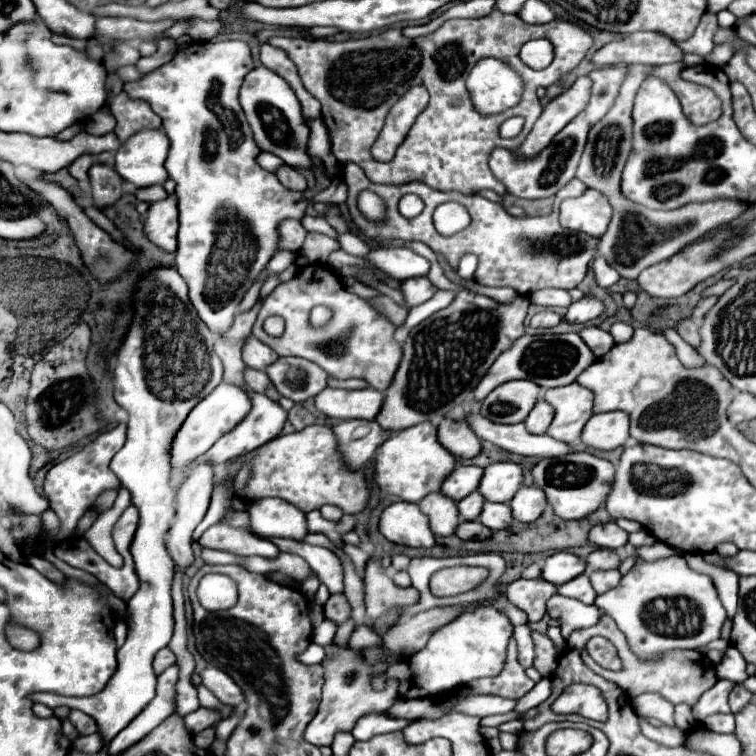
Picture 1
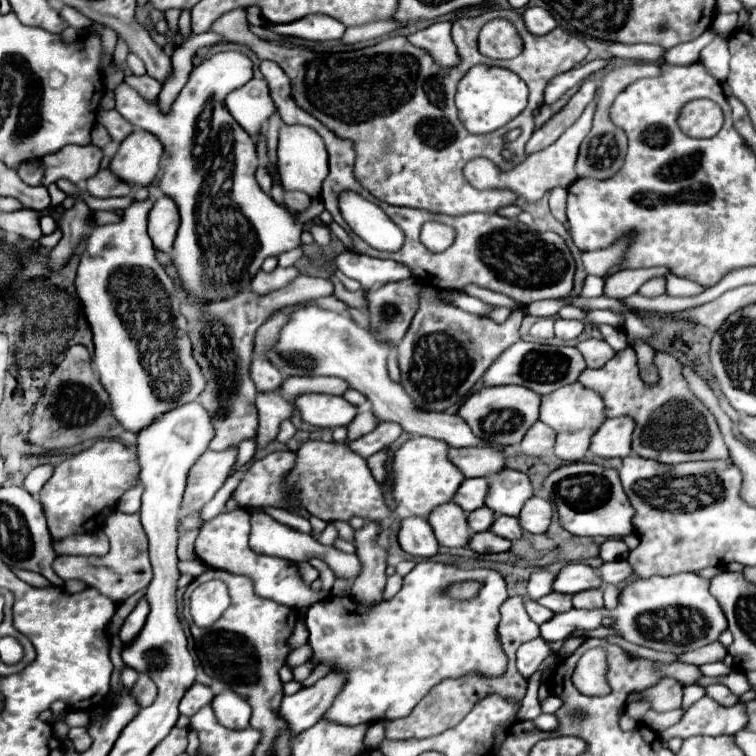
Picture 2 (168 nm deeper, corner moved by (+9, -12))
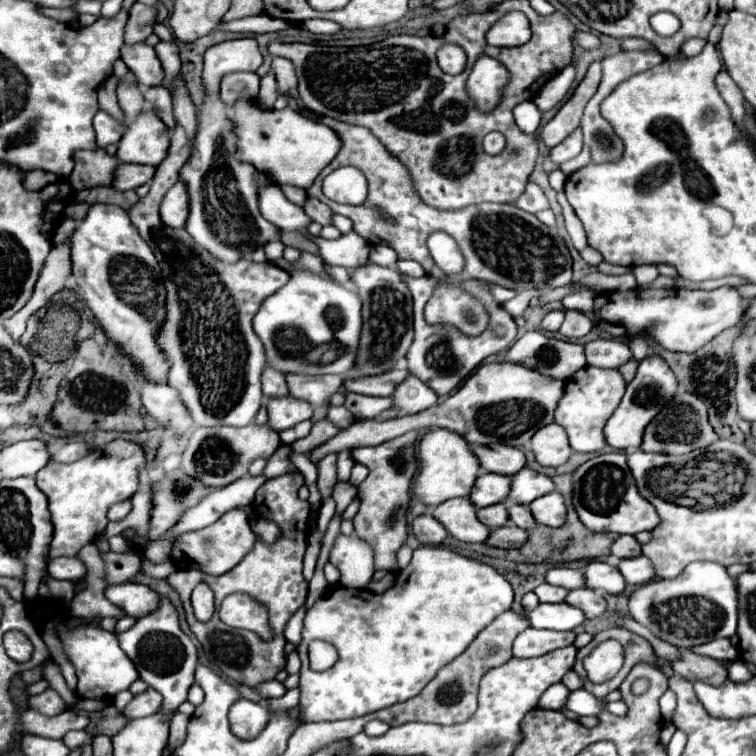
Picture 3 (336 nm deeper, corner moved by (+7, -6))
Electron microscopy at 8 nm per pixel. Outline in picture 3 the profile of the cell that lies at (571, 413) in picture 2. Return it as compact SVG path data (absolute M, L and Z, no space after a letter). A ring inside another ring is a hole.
M584 366L566 382L564 396L560 398L554 412L554 420L566 430L570 448L574 452L596 452L606 446L604 426L620 404L624 390L626 382L616 370L604 370L596 366Z

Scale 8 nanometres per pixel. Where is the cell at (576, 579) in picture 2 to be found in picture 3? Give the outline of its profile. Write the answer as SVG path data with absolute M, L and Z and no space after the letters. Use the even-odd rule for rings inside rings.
M592 560L586 566L584 584L588 588L602 590L602 592L608 592L608 594L620 594L626 588L622 574L618 574L616 568L612 568L606 562L600 562L600 560Z

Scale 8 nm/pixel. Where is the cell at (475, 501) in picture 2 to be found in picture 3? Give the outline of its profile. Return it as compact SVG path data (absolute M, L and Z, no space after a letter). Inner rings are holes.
M480 474L472 486L470 500L476 508L492 506L492 504L504 502L508 490L510 490L510 476Z

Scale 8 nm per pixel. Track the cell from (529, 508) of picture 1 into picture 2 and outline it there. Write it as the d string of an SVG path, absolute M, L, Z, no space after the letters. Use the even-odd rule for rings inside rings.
M532 496L528 504L524 504L520 512L520 526L526 532L532 534L542 534L548 530L550 520L552 520L552 504L540 496Z

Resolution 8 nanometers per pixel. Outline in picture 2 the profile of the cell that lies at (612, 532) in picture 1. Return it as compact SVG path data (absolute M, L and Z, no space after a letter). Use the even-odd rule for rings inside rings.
M608 538L600 546L600 558L604 562L614 562L614 560L626 560L628 558L628 546L624 544L622 538Z

